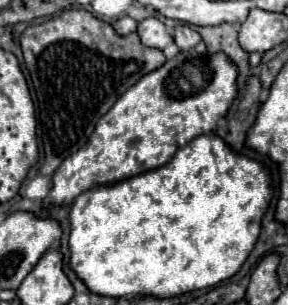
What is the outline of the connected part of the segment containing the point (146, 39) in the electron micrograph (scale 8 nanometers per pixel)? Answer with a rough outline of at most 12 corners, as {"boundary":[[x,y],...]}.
{"boundary":[[144,19],[136,29],[146,47],[164,49],[172,43],[160,19]]}

